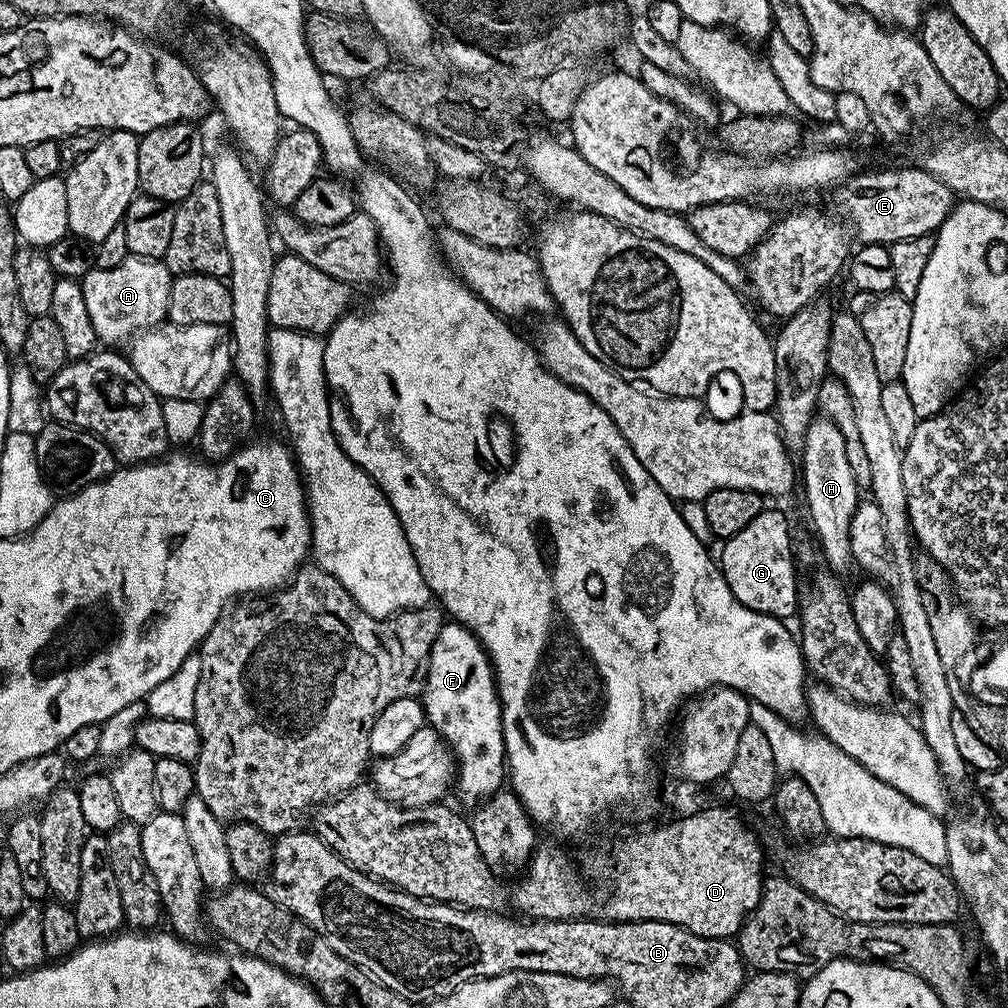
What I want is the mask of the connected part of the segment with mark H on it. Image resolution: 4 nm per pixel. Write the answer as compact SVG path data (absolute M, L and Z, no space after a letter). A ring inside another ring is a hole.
M817 415L806 430L802 449L802 484L804 480L804 500L808 503L808 516L812 519L812 528L820 539L820 548L824 551L824 560L833 573L841 574L853 567L850 550L850 518L858 503L858 489L854 470L846 458L846 440L833 420Z

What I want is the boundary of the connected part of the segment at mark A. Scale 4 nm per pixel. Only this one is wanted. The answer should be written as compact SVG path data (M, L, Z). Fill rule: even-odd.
M129 254L118 266L113 268L97 268L93 266L82 281L82 294L86 294L86 311L90 314L90 323L94 326L97 341L104 346L120 346L124 339L135 337L137 332L155 328L165 323L168 314L170 286L174 277L163 262L144 260L141 256Z

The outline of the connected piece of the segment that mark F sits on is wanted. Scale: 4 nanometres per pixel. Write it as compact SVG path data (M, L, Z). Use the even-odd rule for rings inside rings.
M445 622L434 638L434 646L428 655L428 672L422 689L424 718L433 730L444 738L454 753L454 788L471 806L479 805L489 796L501 791L506 784L506 757L504 731L500 713L500 695L496 692L496 677L492 662L480 644L480 639L469 628L455 622Z

